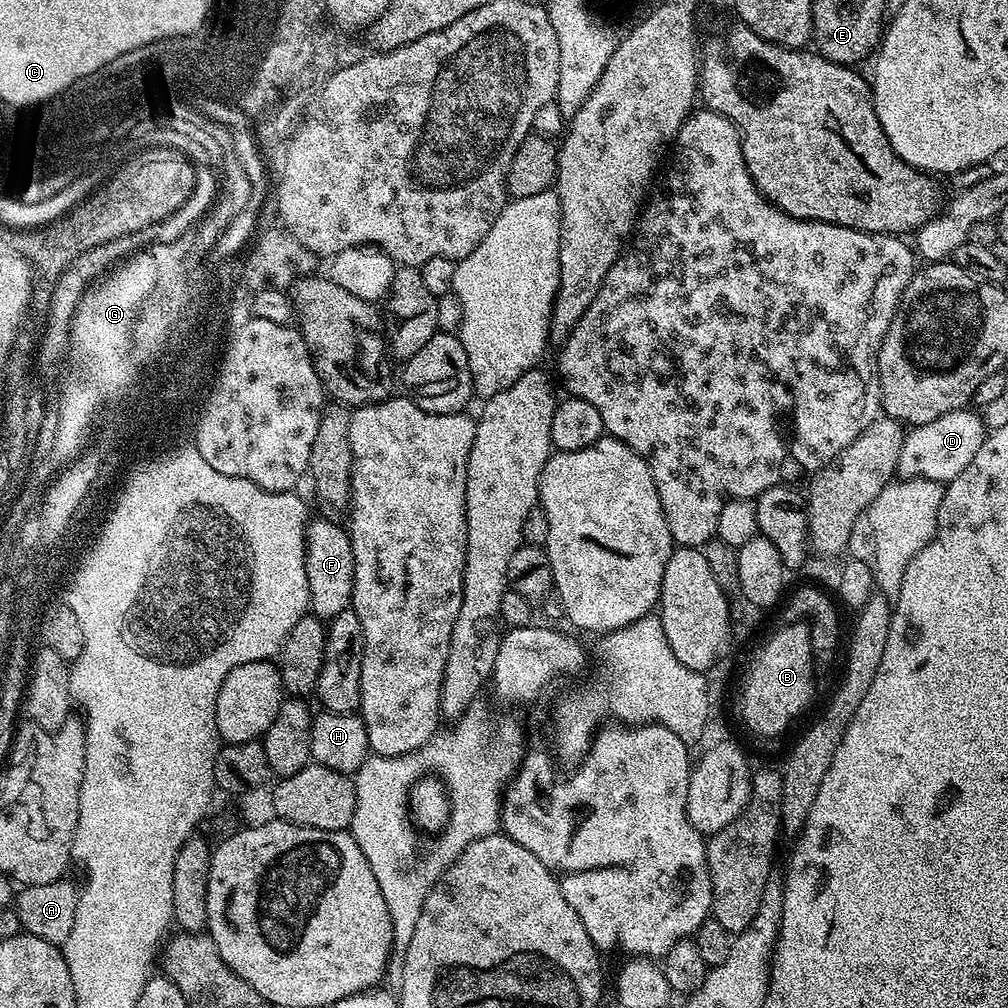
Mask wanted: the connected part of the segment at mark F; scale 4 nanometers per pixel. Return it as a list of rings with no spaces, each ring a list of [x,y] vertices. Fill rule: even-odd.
[[[313,519],[304,537],[304,557],[306,558],[306,578],[308,579],[308,607],[311,615],[319,616],[327,622],[338,614],[349,611],[354,590],[354,550],[343,523],[335,524],[335,519]]]

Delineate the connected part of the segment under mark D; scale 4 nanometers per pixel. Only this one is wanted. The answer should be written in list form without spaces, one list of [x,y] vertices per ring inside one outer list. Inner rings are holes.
[[[962,407],[957,412],[942,414],[942,418],[934,418],[934,422],[909,427],[904,434],[902,452],[898,454],[896,476],[905,480],[913,480],[917,476],[942,485],[958,478],[958,474],[974,462],[974,454],[982,450],[986,435],[983,415],[976,410],[968,411],[967,407]]]

